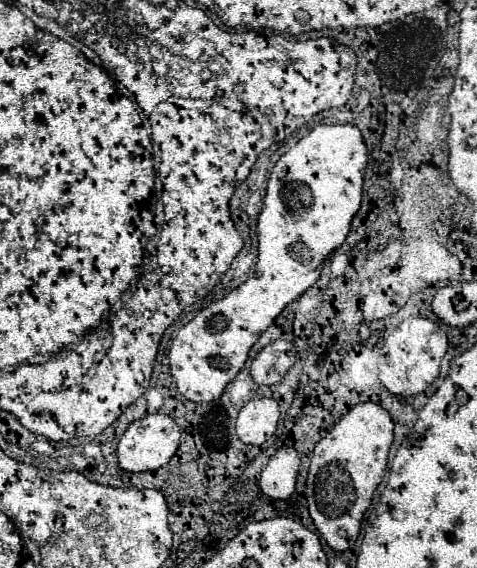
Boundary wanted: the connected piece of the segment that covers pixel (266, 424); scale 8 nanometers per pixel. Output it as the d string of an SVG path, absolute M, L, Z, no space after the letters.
M258 397L240 411L236 421L236 433L244 443L262 445L276 431L278 417L278 403L272 397Z

